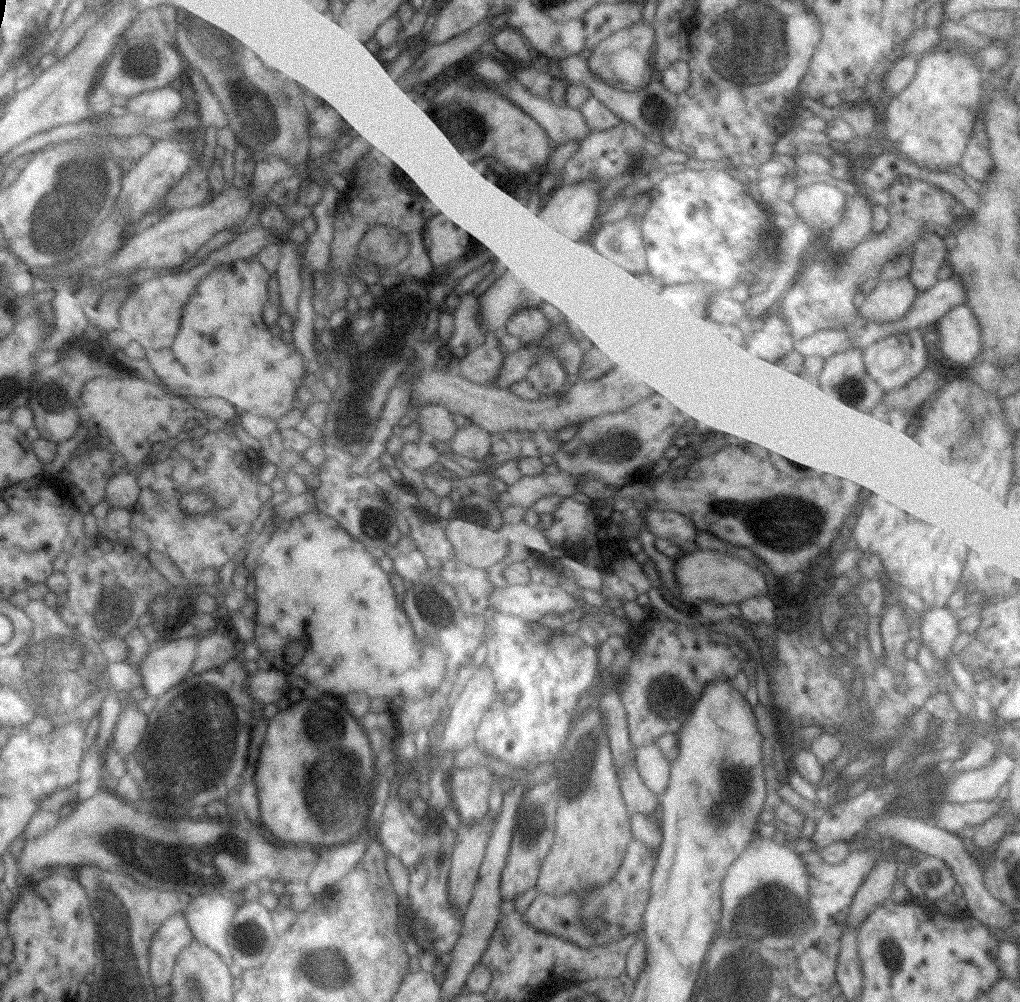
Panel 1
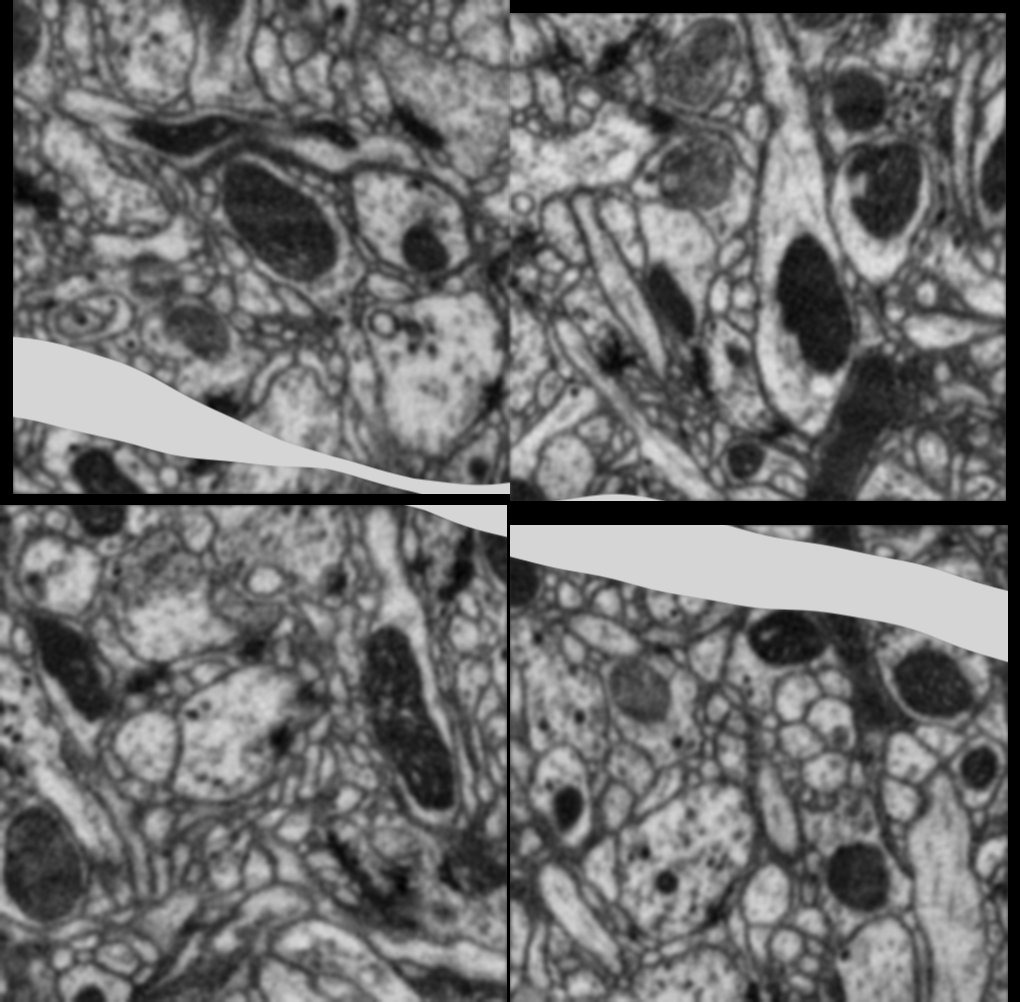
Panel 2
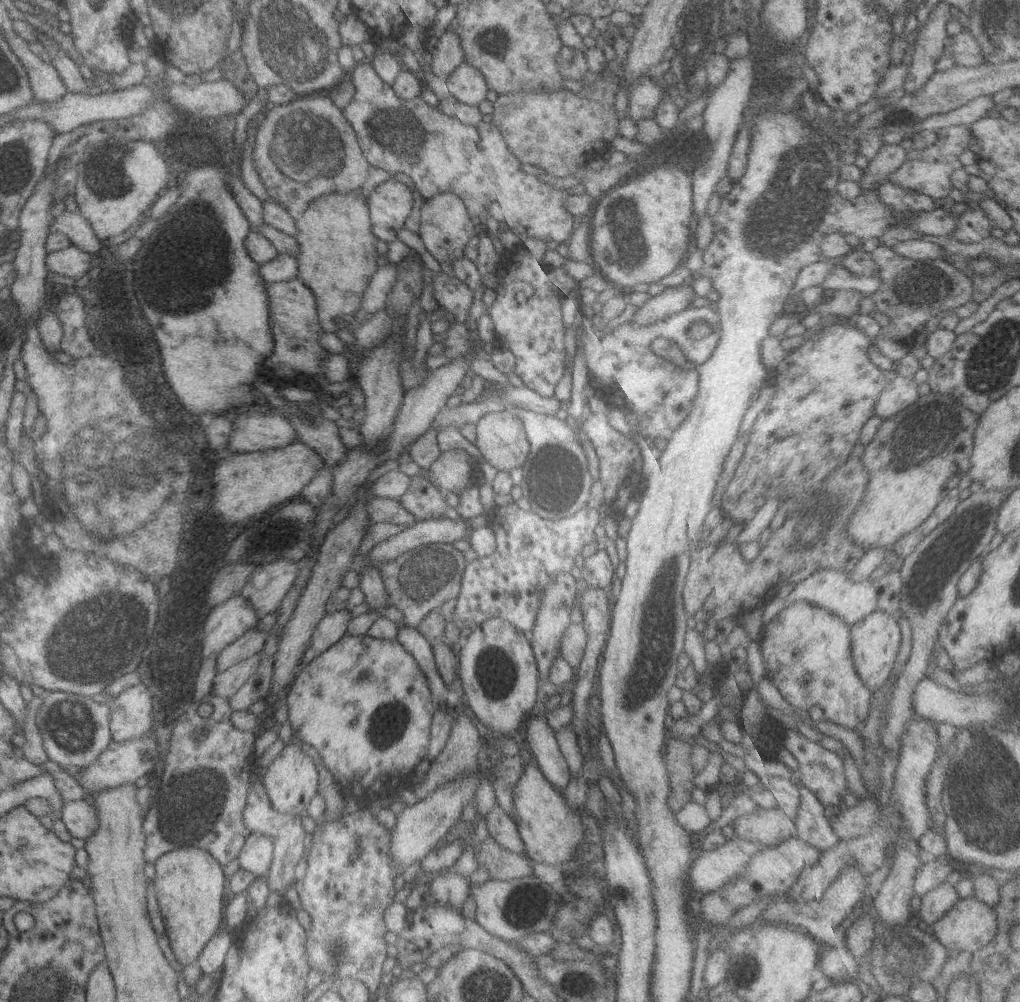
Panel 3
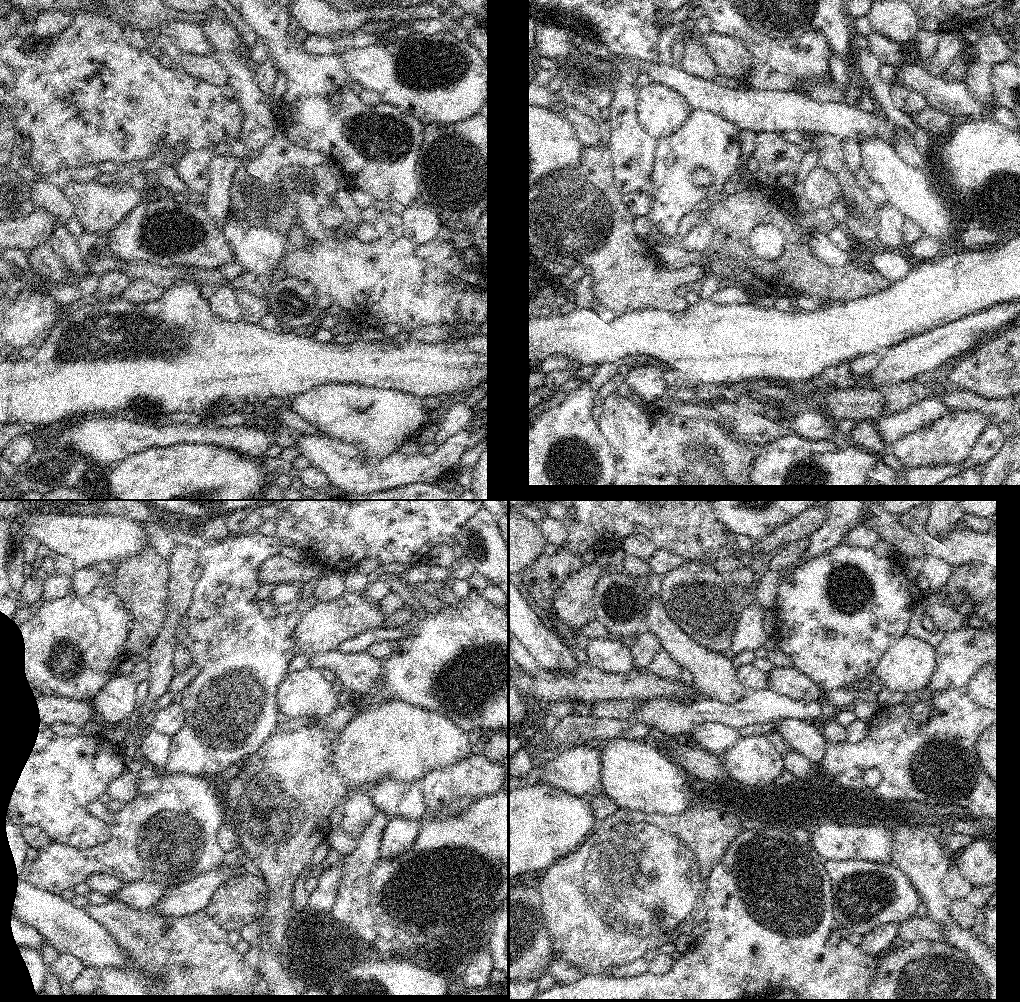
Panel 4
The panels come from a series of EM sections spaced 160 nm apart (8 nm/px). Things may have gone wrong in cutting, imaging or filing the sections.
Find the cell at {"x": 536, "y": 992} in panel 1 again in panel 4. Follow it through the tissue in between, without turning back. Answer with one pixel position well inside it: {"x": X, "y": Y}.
{"x": 230, "y": 708}

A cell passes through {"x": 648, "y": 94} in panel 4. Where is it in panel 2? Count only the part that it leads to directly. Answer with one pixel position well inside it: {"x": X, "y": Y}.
{"x": 146, "y": 738}

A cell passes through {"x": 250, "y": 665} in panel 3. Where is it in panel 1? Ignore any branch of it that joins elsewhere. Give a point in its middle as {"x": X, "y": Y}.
{"x": 888, "y": 303}

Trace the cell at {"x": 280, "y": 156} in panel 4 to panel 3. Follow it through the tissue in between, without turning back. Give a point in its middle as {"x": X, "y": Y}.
{"x": 918, "y": 250}

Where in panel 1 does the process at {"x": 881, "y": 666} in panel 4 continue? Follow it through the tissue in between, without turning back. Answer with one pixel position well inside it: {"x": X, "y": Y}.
{"x": 816, "y": 206}

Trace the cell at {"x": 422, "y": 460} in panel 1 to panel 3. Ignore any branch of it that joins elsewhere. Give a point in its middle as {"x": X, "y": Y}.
{"x": 598, "y": 572}

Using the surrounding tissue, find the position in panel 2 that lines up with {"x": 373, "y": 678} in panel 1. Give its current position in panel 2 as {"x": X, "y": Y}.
{"x": 483, "y": 307}

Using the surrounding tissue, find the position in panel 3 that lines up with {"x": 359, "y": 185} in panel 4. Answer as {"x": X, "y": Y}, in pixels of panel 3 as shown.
{"x": 958, "y": 338}

